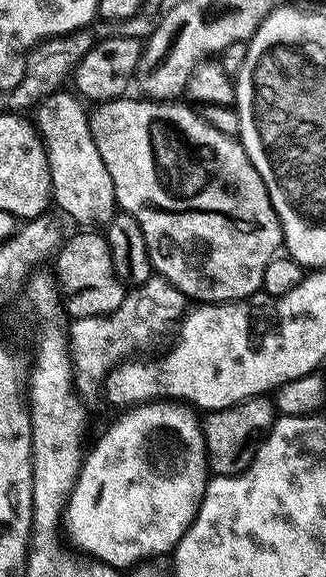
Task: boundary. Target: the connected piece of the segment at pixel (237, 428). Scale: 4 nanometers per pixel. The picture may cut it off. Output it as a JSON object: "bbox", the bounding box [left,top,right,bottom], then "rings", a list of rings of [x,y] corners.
{"bbox":[201,395,276,477],"rings":[[[267,395],[250,397],[233,407],[210,410],[201,421],[210,472],[221,477],[234,477],[236,473],[244,473],[251,466],[251,460],[276,416],[274,400]]]}

